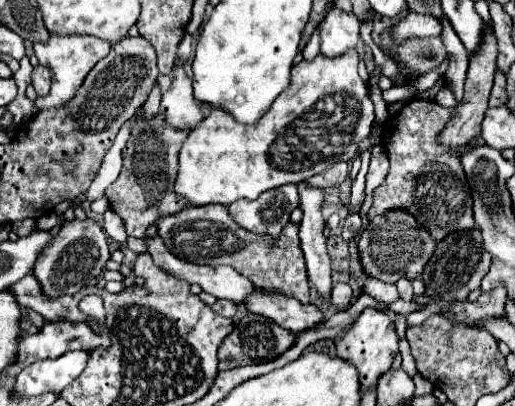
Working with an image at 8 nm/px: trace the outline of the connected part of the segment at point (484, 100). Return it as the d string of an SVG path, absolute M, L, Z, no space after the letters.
M484 27L484 39L480 49L476 51L476 55L470 57L470 67L468 67L468 79L466 79L466 89L464 89L464 97L462 103L456 105L454 115L450 117L450 121L446 123L444 131L438 135L438 143L448 147L452 153L458 147L470 145L474 143L474 139L480 135L480 123L484 119L484 113L488 109L488 97L490 97L490 89L492 89L492 79L494 79L494 71L496 71L496 37L494 33Z

